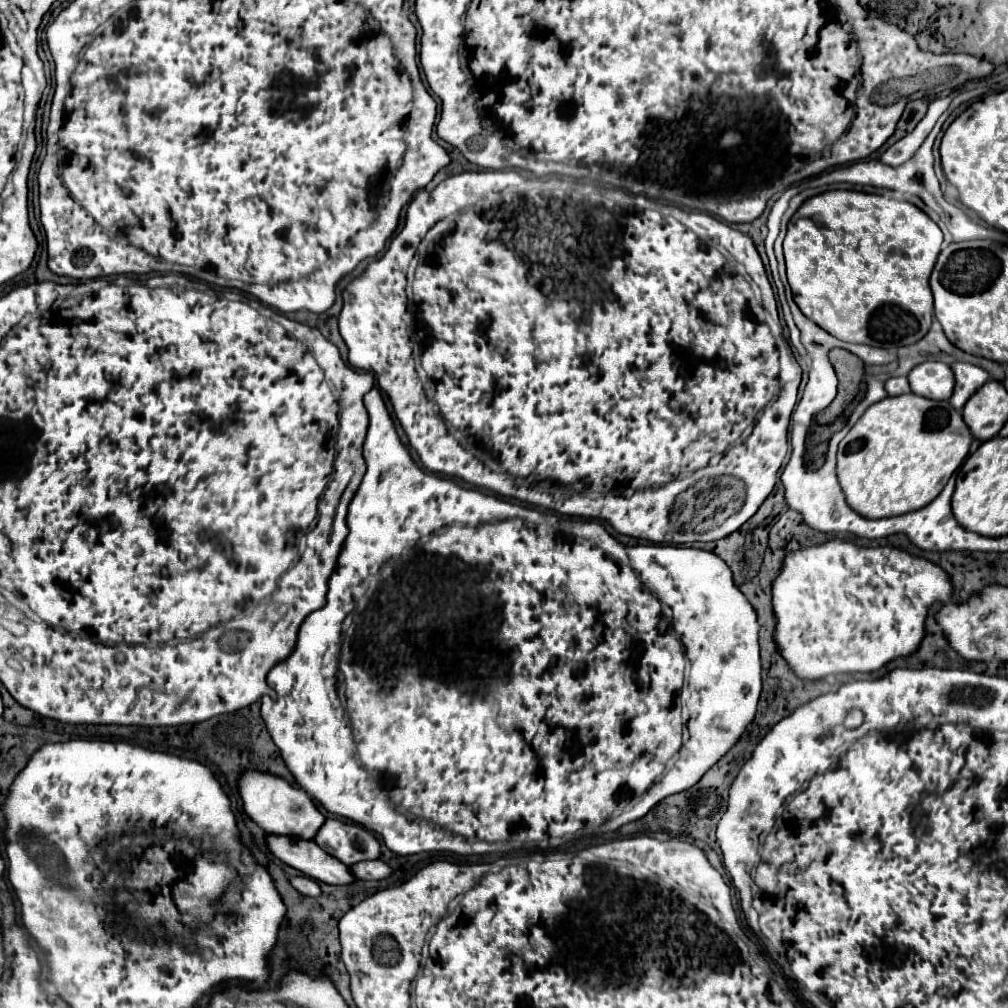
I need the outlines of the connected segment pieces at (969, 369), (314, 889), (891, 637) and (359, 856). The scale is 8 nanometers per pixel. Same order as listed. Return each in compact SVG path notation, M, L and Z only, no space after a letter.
M956 362L950 366L956 378L956 386L954 386L954 394L950 396L950 404L956 406L956 410L962 410L964 402L980 388L984 386L984 382L990 380L990 374L974 364L968 362Z
M294 876L294 878L290 878L290 884L292 884L300 894L304 894L304 896L312 896L312 898L320 896L320 886L318 886L318 882L312 880L312 878L308 878L308 876Z
M832 538L824 544L788 552L772 582L772 592L776 592L776 596L782 594L778 596L774 612L776 648L800 680L814 682L824 680L830 674L870 674L896 658L912 656L926 636L930 606L950 600L954 586L950 574L926 558L910 556L894 546L862 548L848 540Z
M334 818L324 822L316 836L316 844L346 866L380 858L380 842L370 830Z

